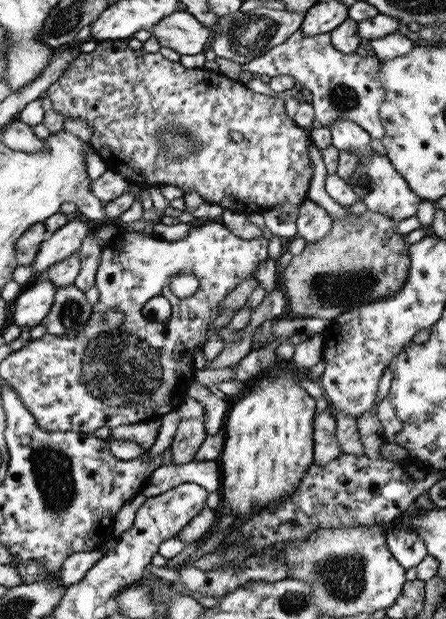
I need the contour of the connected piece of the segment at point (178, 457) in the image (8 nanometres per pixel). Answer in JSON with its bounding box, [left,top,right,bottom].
[171,415,206,465]

